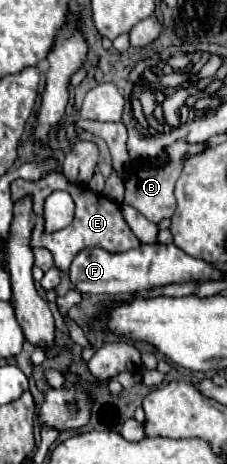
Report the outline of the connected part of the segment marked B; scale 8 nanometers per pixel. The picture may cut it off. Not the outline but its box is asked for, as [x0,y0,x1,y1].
[124,141,206,223]

